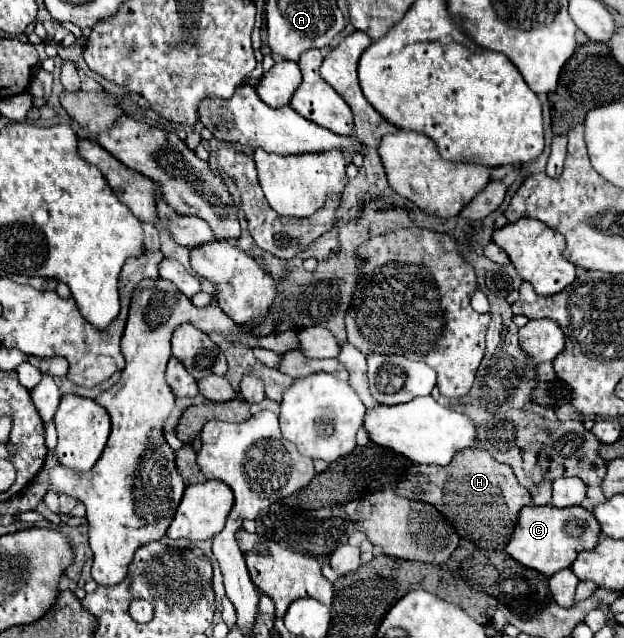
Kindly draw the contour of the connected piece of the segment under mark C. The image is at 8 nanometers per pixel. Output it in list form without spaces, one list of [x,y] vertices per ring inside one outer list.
[[[528,505],[522,507],[518,515],[518,525],[512,533],[510,543],[506,545],[506,551],[522,565],[550,577],[560,569],[568,569],[576,561],[580,551],[592,551],[598,543],[598,535],[600,535],[600,525],[596,517],[584,507],[556,509],[550,505],[544,507]]]

